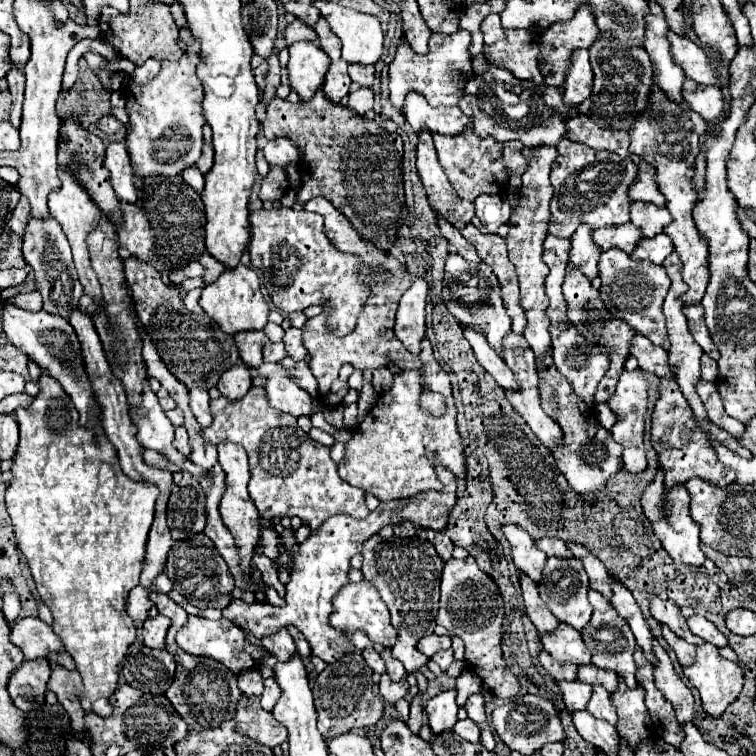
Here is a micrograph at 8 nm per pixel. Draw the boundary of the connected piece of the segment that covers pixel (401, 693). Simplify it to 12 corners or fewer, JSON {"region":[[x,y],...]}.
{"region":[[382,674],[378,684],[386,702],[396,702],[408,694],[408,682],[392,682]]}

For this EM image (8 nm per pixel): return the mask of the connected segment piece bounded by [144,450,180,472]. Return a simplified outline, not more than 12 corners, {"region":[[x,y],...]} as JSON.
{"region":[[144,452],[148,464],[168,468],[170,472],[180,472],[170,464],[160,452]]}

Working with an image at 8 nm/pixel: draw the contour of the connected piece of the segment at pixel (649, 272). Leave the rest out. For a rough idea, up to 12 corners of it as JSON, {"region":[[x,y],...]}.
{"region":[[602,252],[600,298],[656,346],[670,348],[666,270]]}

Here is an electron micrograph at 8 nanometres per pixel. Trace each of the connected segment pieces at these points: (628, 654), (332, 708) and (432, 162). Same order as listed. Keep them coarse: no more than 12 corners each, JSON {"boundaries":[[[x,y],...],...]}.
{"boundaries":[[[588,592],[592,618],[582,640],[592,664],[638,684],[634,634],[614,606]],[[366,632],[350,636],[356,652],[316,678],[318,730],[336,738],[374,726],[384,700],[360,650]],[[418,132],[416,170],[434,212],[458,200],[436,158],[432,134]]]}

